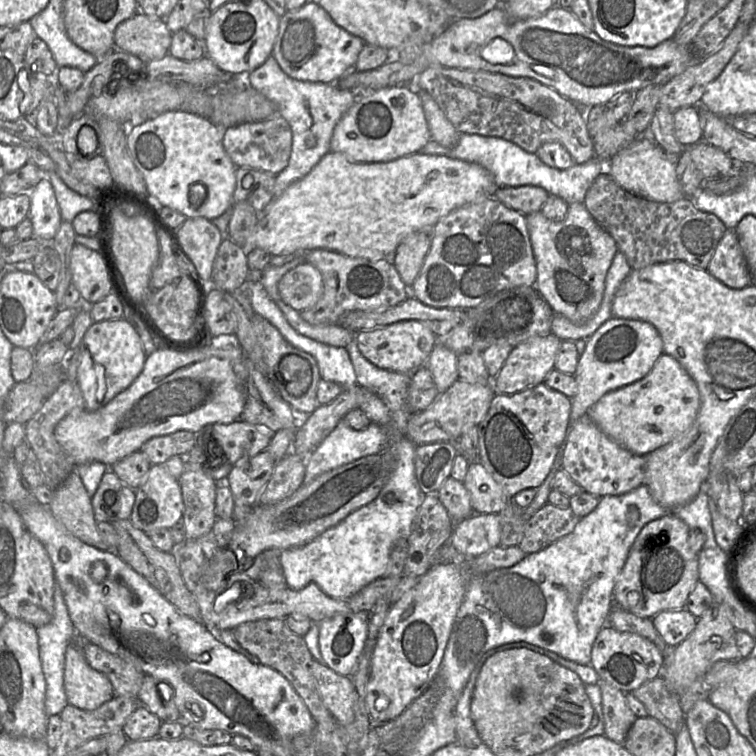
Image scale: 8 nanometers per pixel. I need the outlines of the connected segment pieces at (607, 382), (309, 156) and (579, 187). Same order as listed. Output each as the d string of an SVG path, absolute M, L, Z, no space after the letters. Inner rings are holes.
M611 317L587 339L573 374L577 392L572 398L570 427L606 393L645 377L663 353L663 341L657 329L642 320Z
M269 56L267 60L245 77L245 83L271 100L277 107L277 114L283 117L292 130L292 150L287 167L276 175L274 187L274 199L280 197L283 192L294 182L307 175L313 167L331 151L331 139L333 131L343 115L353 106L361 96L361 92L352 92L339 88L335 83L309 82L293 79L283 72L277 60ZM313 134L316 138L314 147L307 147L306 138Z
M460 133L458 143L453 147L444 147L430 140L420 152L479 164L492 174L499 187L538 186L545 189L549 195L562 198L569 205L584 202L586 193L595 178L606 172L607 163L595 156L585 163L574 163L570 168L561 170L546 165L536 153L529 153L506 139L468 133Z

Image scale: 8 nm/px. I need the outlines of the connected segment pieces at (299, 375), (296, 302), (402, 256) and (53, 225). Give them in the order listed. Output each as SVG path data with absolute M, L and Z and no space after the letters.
M286 355L278 364L276 377L292 397L301 397L312 383L312 369L308 361L297 355Z
M301 263L283 275L278 291L282 300L294 310L307 310L312 308L322 295L322 274L312 264Z
M433 225L419 228L404 237L393 254L392 262L402 281L409 288L421 270L433 236Z
M46 177L41 178L30 194L28 218L33 225L32 238L53 241L62 218L54 188Z

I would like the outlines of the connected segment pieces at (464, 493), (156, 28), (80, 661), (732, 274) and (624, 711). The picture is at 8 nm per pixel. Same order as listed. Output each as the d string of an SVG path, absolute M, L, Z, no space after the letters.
M448 477L438 490L437 495L455 522L466 519L474 513L469 492L463 482Z
M138 11L120 23L114 32L114 47L131 53L142 61L161 59L169 52L172 33L165 19Z
M76 633L66 652L65 691L70 705L82 710L93 711L110 701L115 693L110 680L101 672L93 669L84 655L84 645L88 642Z
M735 228L726 230L709 262L707 271L730 288L742 289L751 285L747 261Z
M600 680L599 685L602 696L604 735L618 744L623 744L637 717L630 710L623 691Z

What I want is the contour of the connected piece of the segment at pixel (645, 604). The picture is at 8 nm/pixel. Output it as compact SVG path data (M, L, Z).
M674 513L647 523L635 538L613 590L614 606L642 618L652 619L660 612L685 609L687 598L699 581L698 554L688 544L690 528Z

